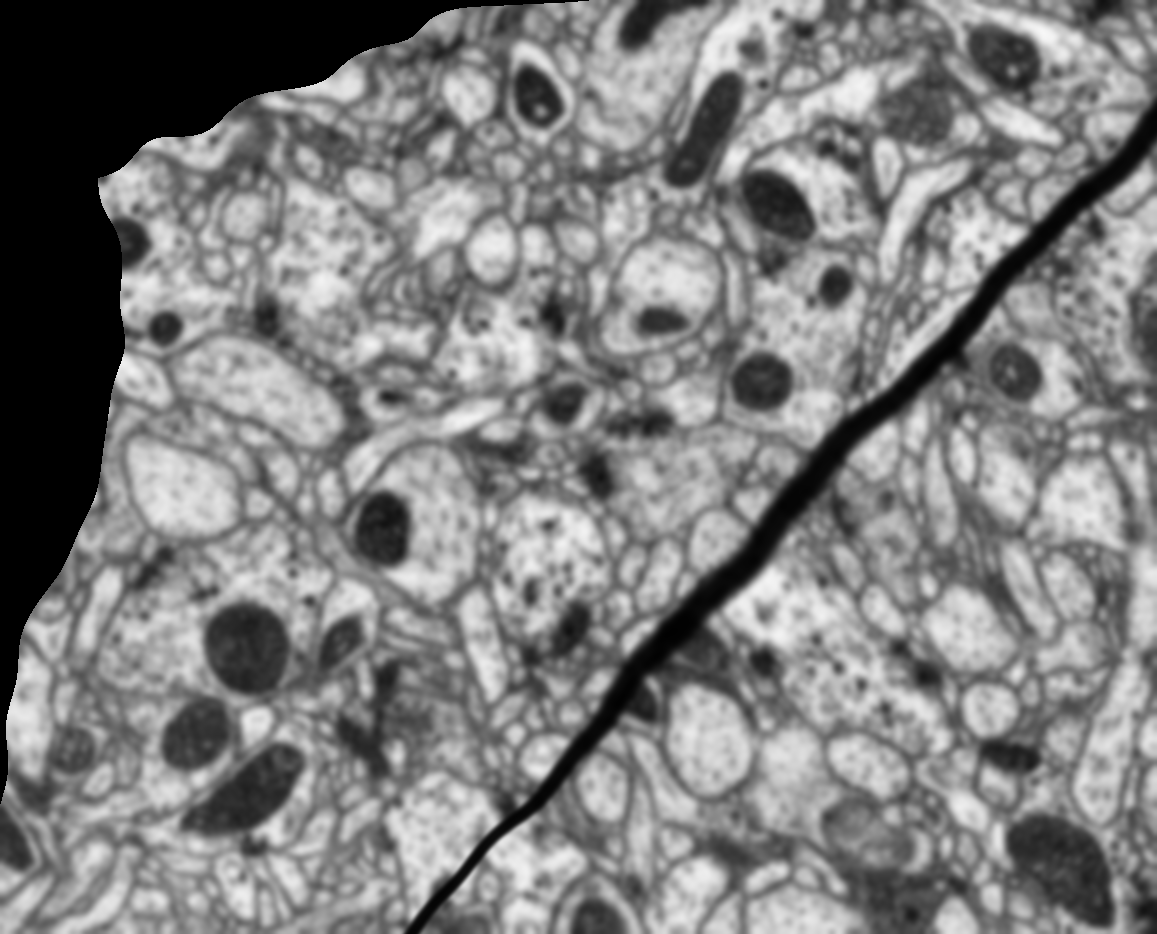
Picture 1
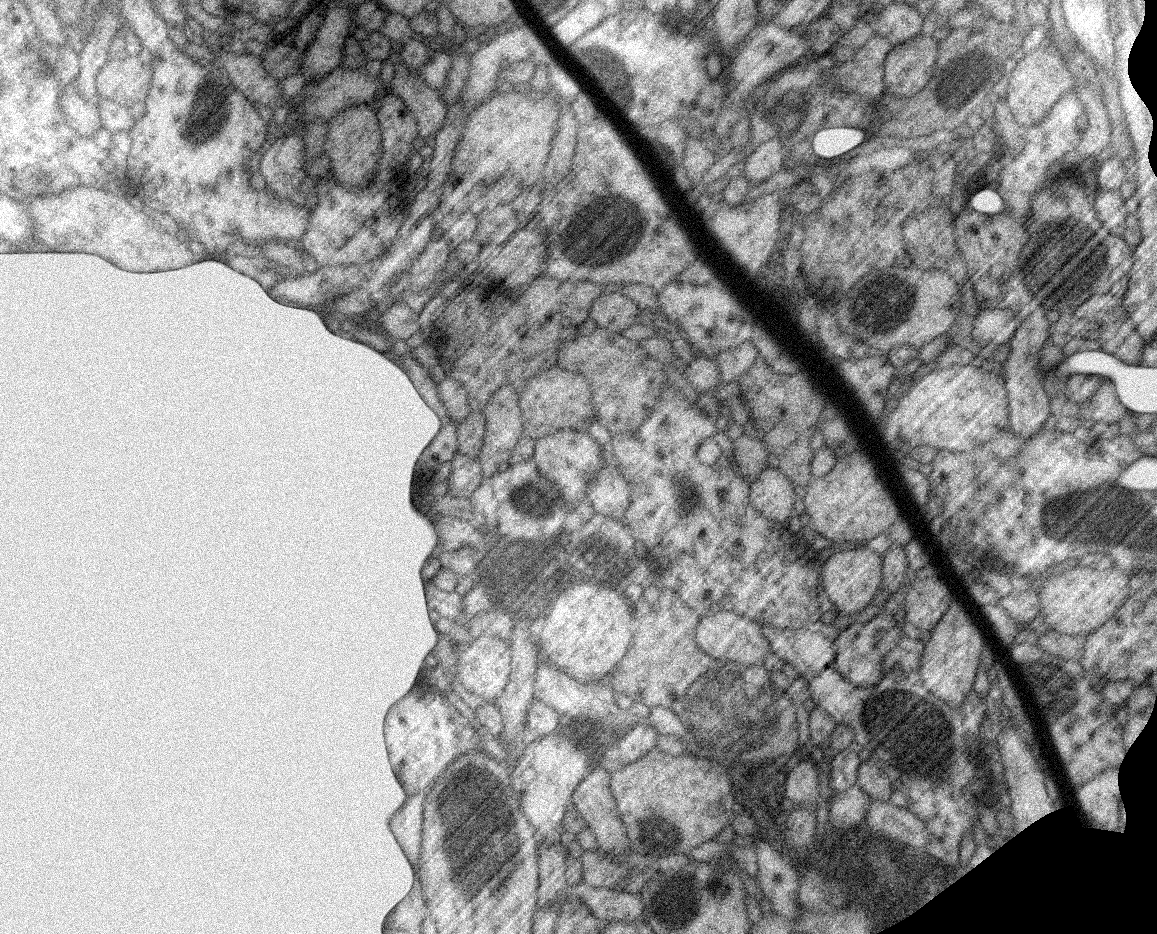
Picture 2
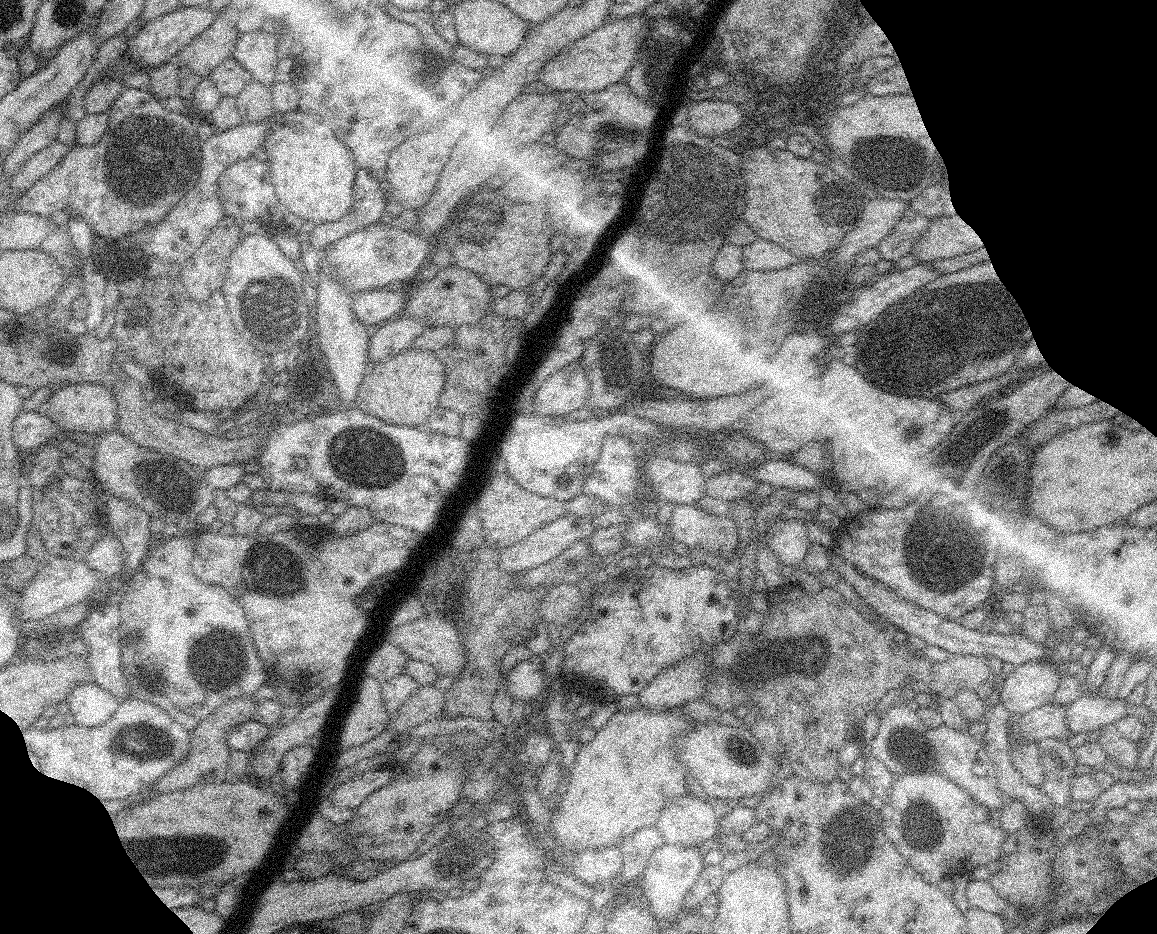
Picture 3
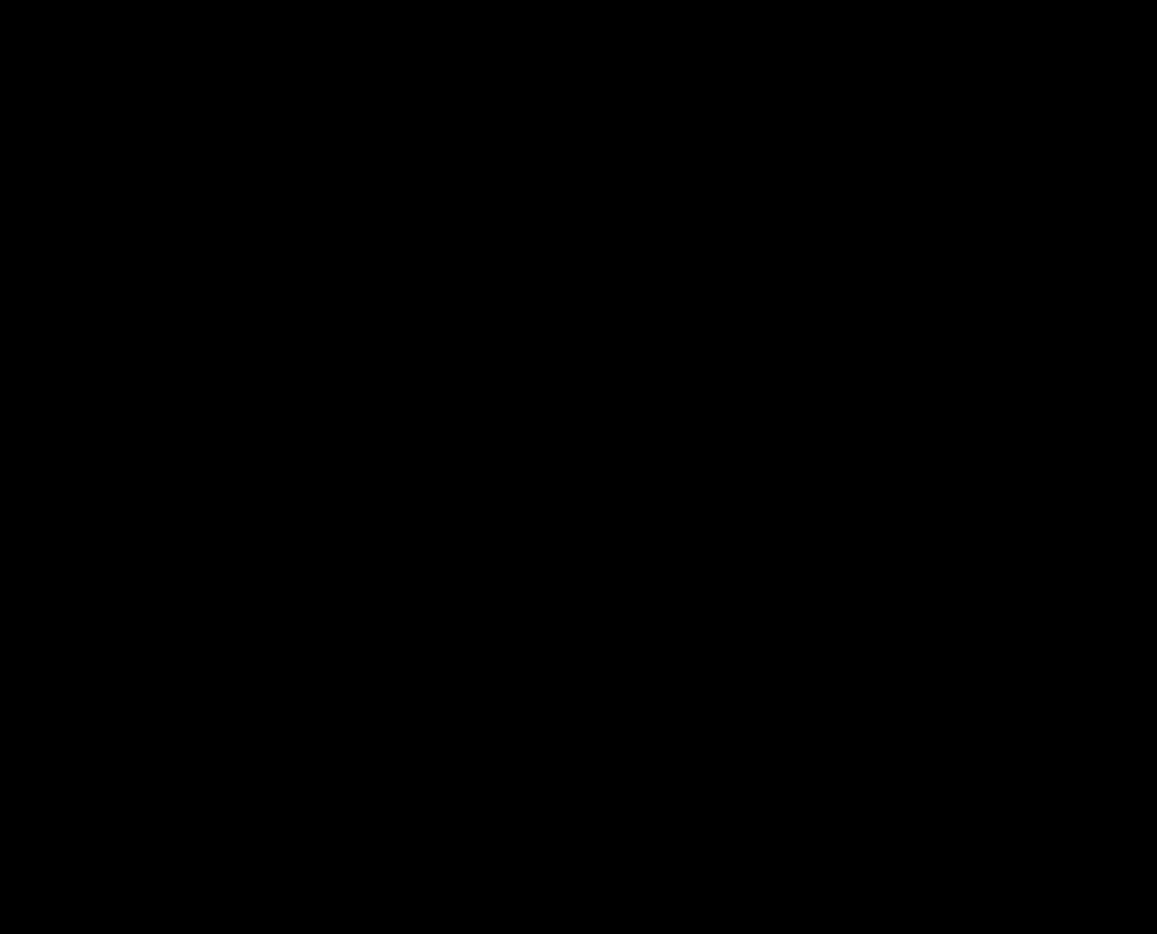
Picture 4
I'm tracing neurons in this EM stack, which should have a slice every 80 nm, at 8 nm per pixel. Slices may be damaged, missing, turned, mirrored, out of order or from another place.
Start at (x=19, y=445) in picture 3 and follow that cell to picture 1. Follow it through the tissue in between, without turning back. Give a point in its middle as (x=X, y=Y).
(x=1032, y=161)

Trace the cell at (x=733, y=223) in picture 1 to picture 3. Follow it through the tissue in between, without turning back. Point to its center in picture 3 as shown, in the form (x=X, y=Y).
(x=208, y=761)

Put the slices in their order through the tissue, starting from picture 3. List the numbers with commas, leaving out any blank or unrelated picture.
3, 2, 1

